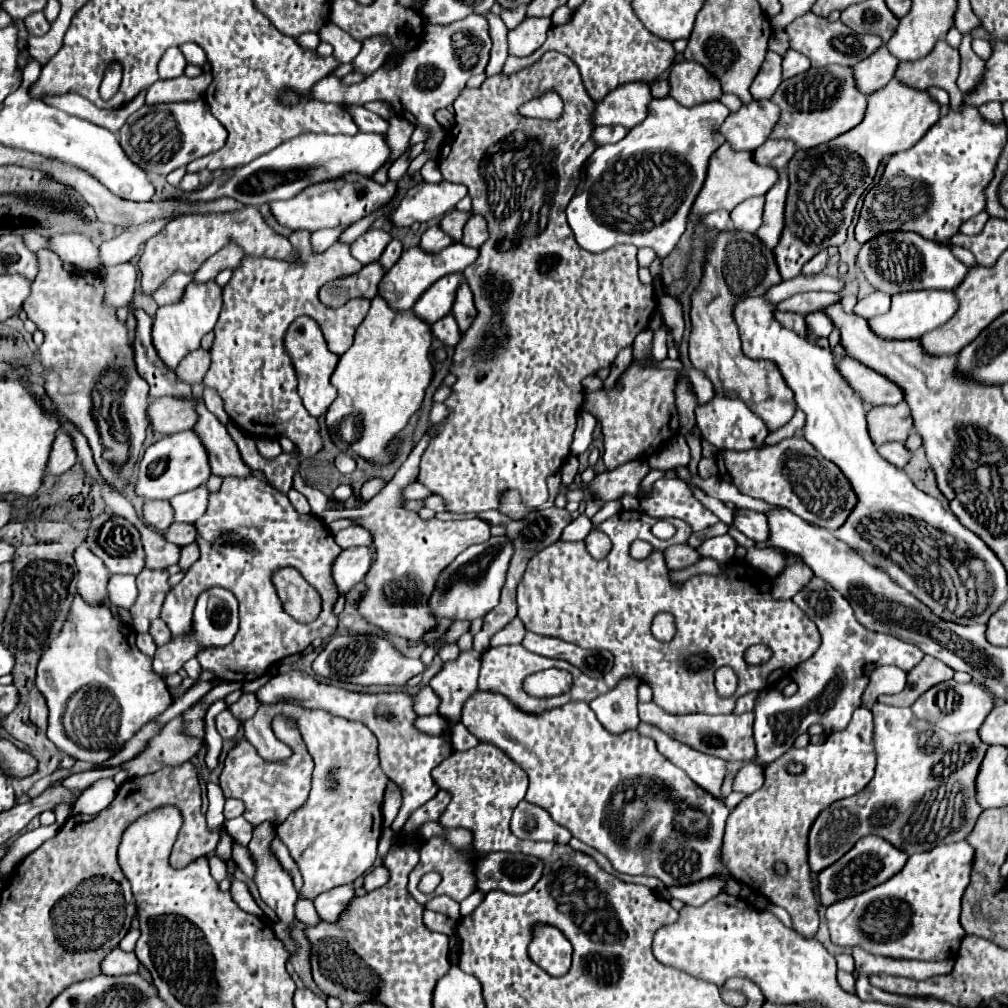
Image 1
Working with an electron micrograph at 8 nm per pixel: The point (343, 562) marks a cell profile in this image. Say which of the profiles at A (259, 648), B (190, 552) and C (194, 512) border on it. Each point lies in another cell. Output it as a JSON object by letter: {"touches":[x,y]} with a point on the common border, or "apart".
{"A":{"touches":[331,571]},"B":"apart","C":"apart"}

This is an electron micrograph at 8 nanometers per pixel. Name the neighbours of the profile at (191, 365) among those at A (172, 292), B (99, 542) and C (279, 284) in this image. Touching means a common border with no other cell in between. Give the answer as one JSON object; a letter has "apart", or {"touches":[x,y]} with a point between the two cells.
{"A":"apart","B":"apart","C":{"touches":[208,367]}}

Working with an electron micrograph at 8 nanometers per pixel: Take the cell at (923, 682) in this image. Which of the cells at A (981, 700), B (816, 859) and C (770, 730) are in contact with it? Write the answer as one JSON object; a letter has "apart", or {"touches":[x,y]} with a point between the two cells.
{"A":{"touches":[928,689]},"B":{"touches":[892,705]},"C":{"touches":[916,663]}}

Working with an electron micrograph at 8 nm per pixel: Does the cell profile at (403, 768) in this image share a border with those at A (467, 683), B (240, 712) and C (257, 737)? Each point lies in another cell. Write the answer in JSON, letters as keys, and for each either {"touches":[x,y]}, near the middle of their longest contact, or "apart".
{"A":{"touches":[446,739]},"B":{"touches":[257,698]},"C":{"touches":[341,717]}}

